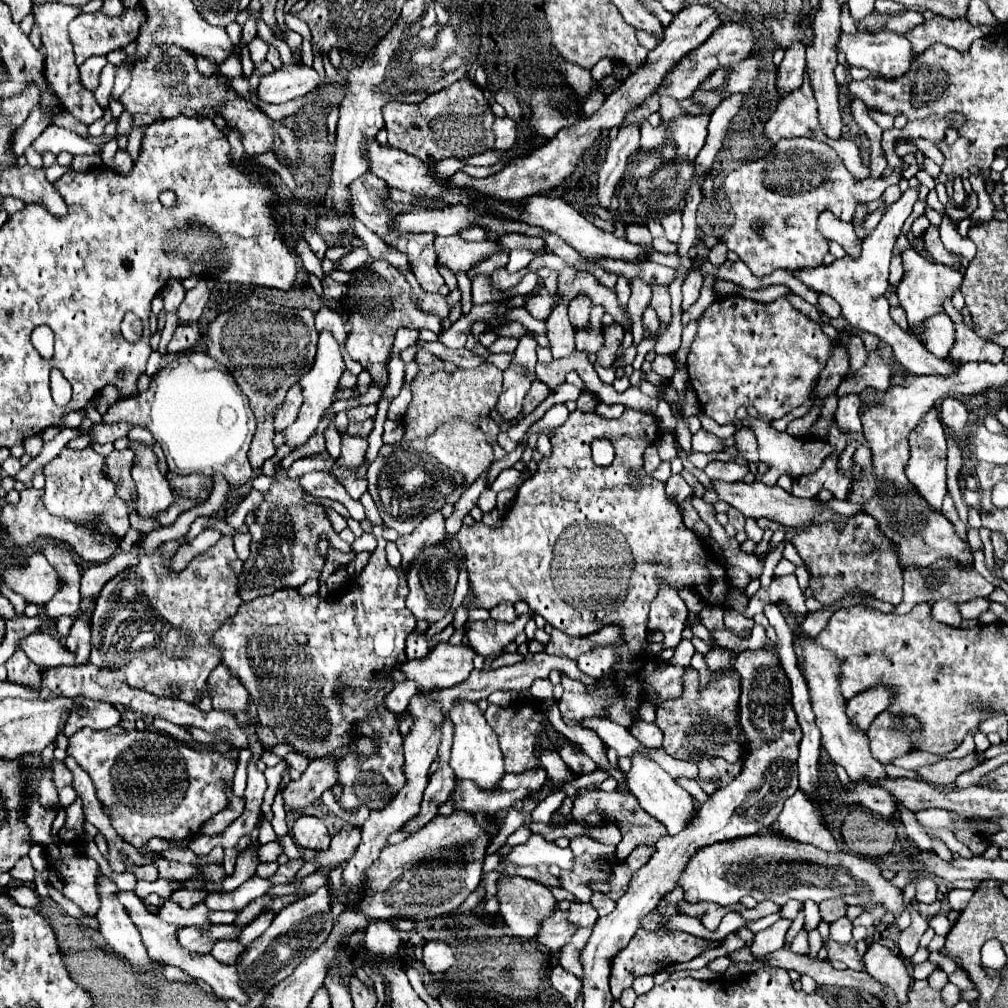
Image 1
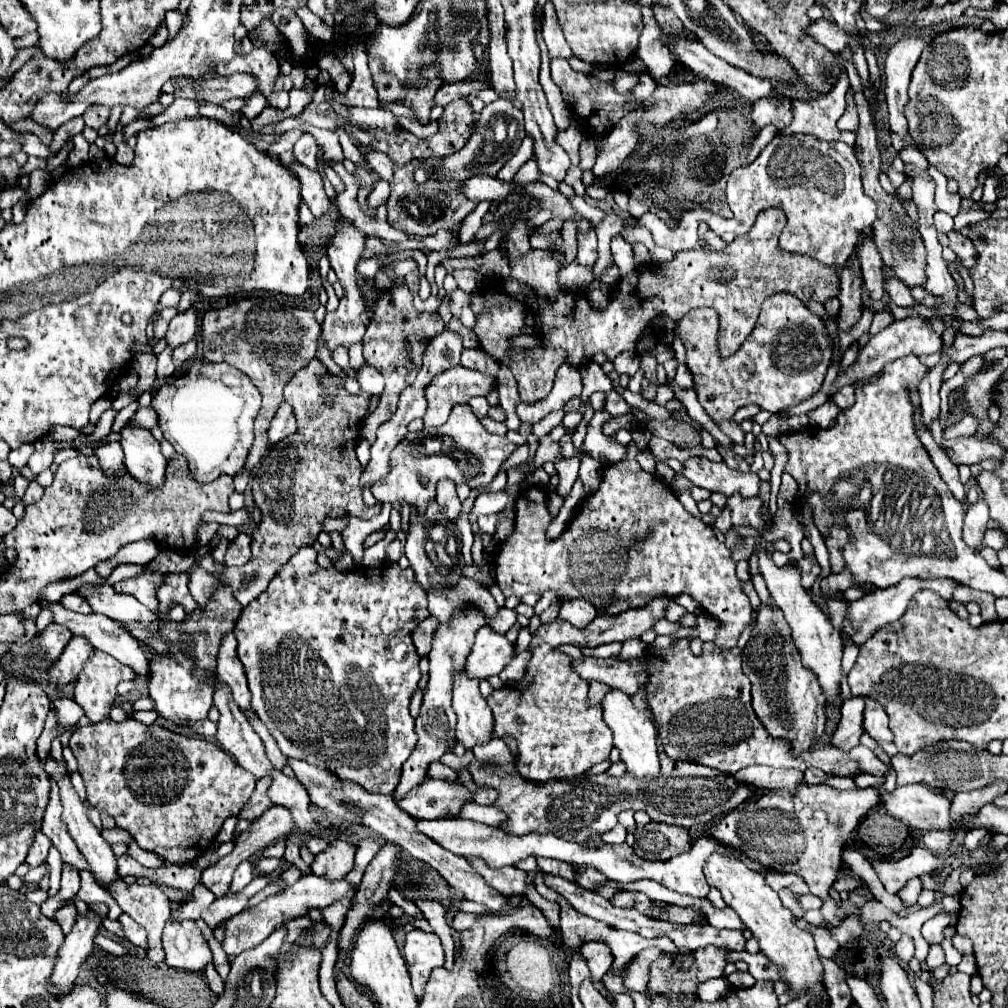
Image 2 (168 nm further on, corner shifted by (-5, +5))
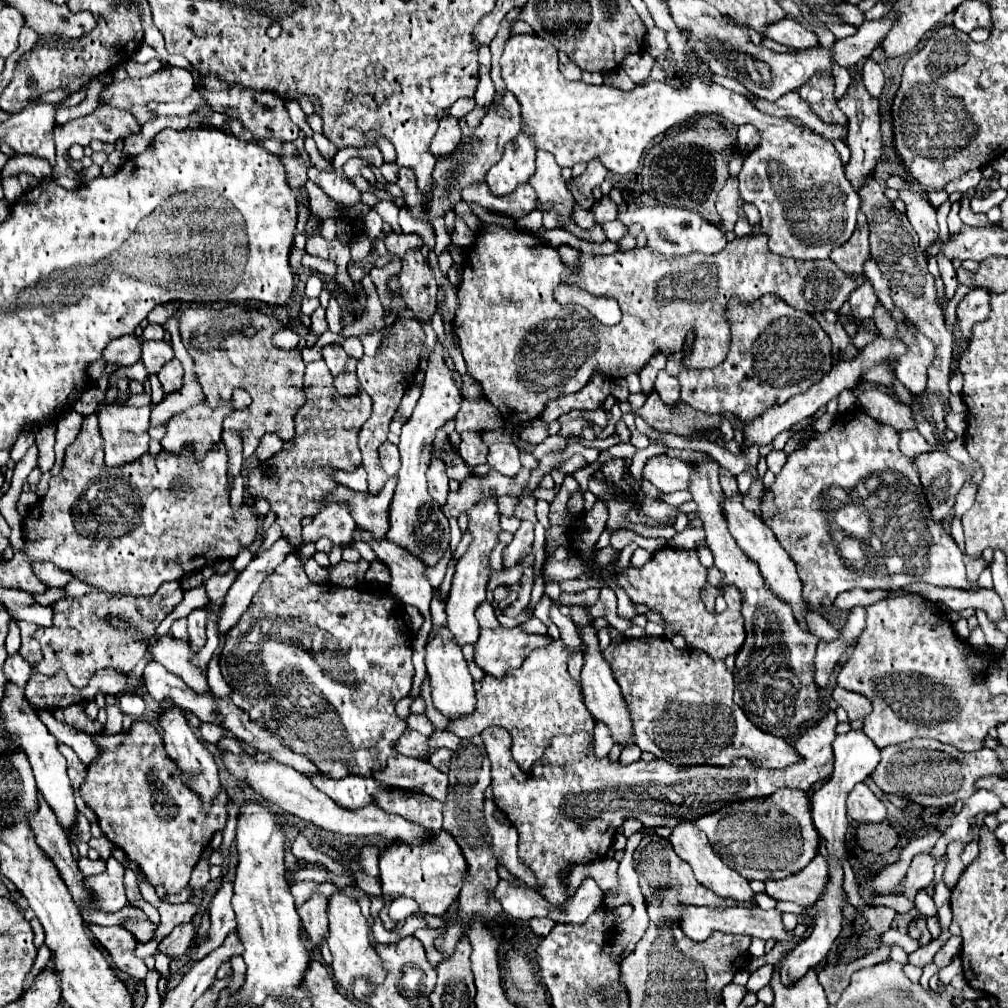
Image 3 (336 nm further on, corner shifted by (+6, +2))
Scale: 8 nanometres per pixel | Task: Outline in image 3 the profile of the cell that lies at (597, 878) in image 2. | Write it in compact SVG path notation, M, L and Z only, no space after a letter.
M829 711L817 723L807 723L793 741L801 761L787 769L763 769L743 757L733 759L729 767L677 767L663 759L621 765L609 757L597 759L591 733L573 733L553 737L547 753L533 765L533 771L523 773L511 757L511 735L505 729L485 729L481 739L491 759L495 805L515 825L519 835L518 855L535 873L541 885L539 895L551 905L563 905L567 899L567 881L561 883L559 873L565 865L573 869L575 865L603 859L611 847L613 831L629 815L637 817L645 829L673 827L679 821L695 821L703 813L715 811L731 801L769 797L783 787L807 793L813 783L833 771L831 741L835 739L835 725L835 711Z

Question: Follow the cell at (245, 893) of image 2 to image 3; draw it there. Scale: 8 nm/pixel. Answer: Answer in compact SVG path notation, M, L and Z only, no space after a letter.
M183 923L183 925L177 925L157 947L157 953L163 953L171 959L183 955L191 943L193 943L193 937L195 937L195 929L191 923Z

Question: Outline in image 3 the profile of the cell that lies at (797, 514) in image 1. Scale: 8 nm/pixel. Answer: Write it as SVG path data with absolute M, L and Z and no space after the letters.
M655 455L647 459L643 467L643 479L651 481L661 493L673 493L687 489L691 469L693 465L681 459L673 459L669 455Z

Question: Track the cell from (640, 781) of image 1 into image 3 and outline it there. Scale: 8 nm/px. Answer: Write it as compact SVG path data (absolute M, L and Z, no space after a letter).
M571 605L569 617L577 625L579 635L583 639L583 643L587 645L587 649L583 651L583 669L581 669L581 683L579 683L581 693L583 693L583 703L587 705L587 709L591 711L591 715L595 719L601 719L611 729L611 735L613 735L613 739L617 743L621 743L623 747L629 747L629 745L633 745L633 737L631 737L631 721L627 717L627 705L623 703L623 697L621 697L619 685L617 685L617 681L613 677L611 665L601 655L599 637L597 637L597 631L593 629L593 617L589 615L589 607Z

